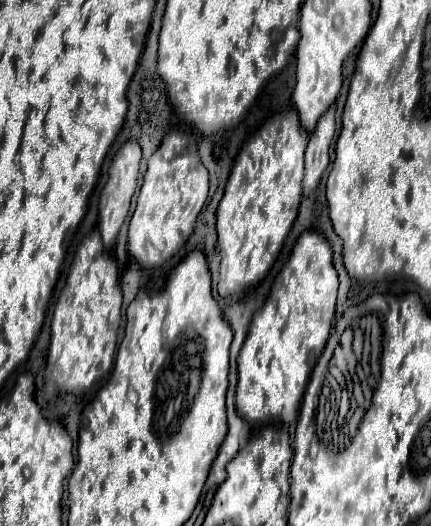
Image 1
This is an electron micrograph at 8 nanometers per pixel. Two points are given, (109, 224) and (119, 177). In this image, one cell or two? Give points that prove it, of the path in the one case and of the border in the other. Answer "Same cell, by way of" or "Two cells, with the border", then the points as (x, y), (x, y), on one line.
Same cell, by way of (113, 220)

